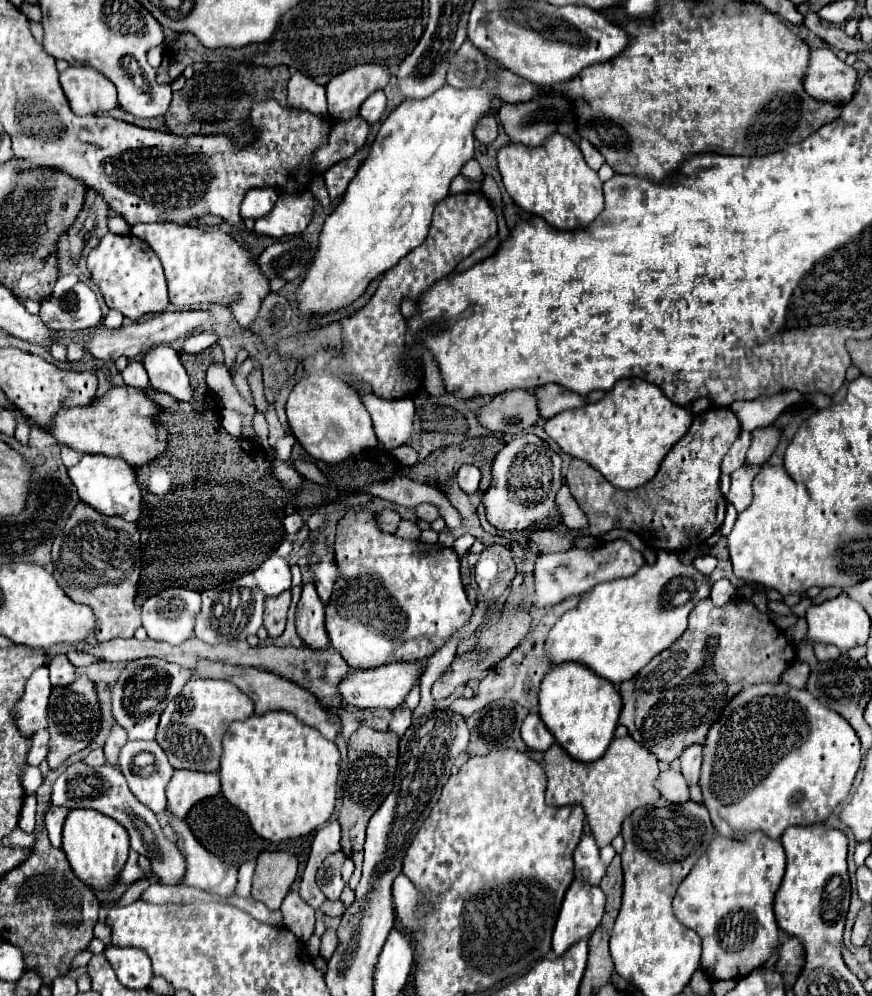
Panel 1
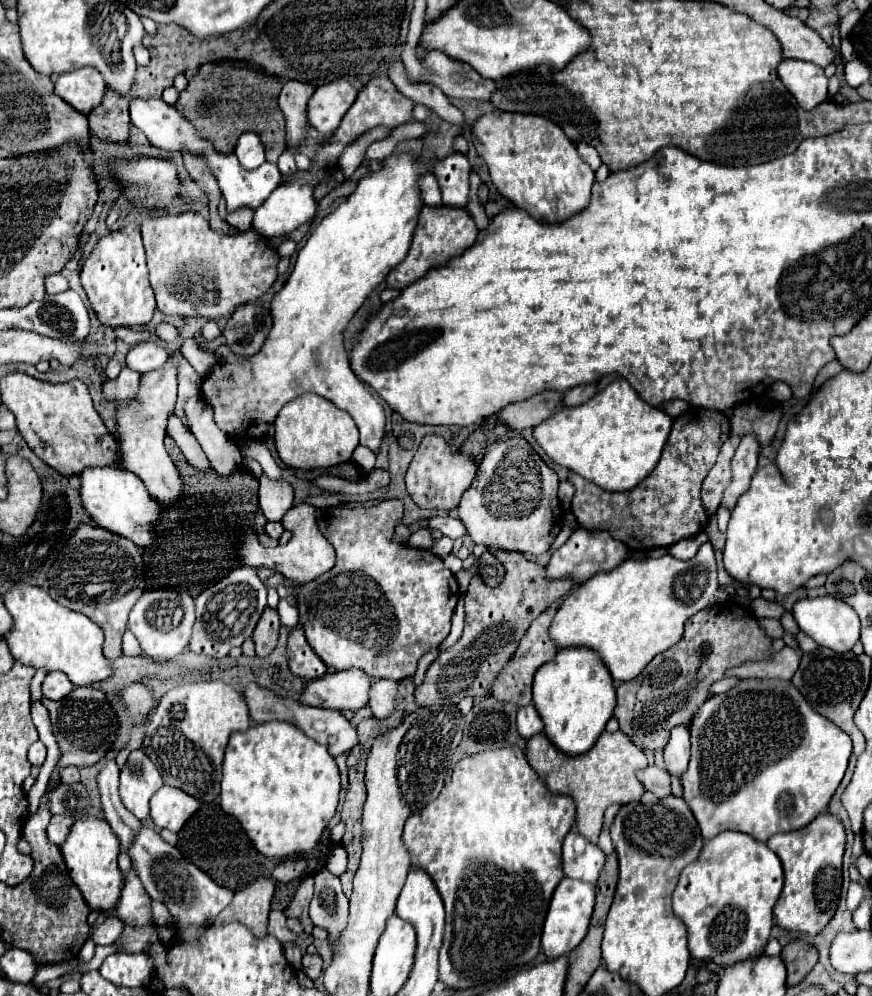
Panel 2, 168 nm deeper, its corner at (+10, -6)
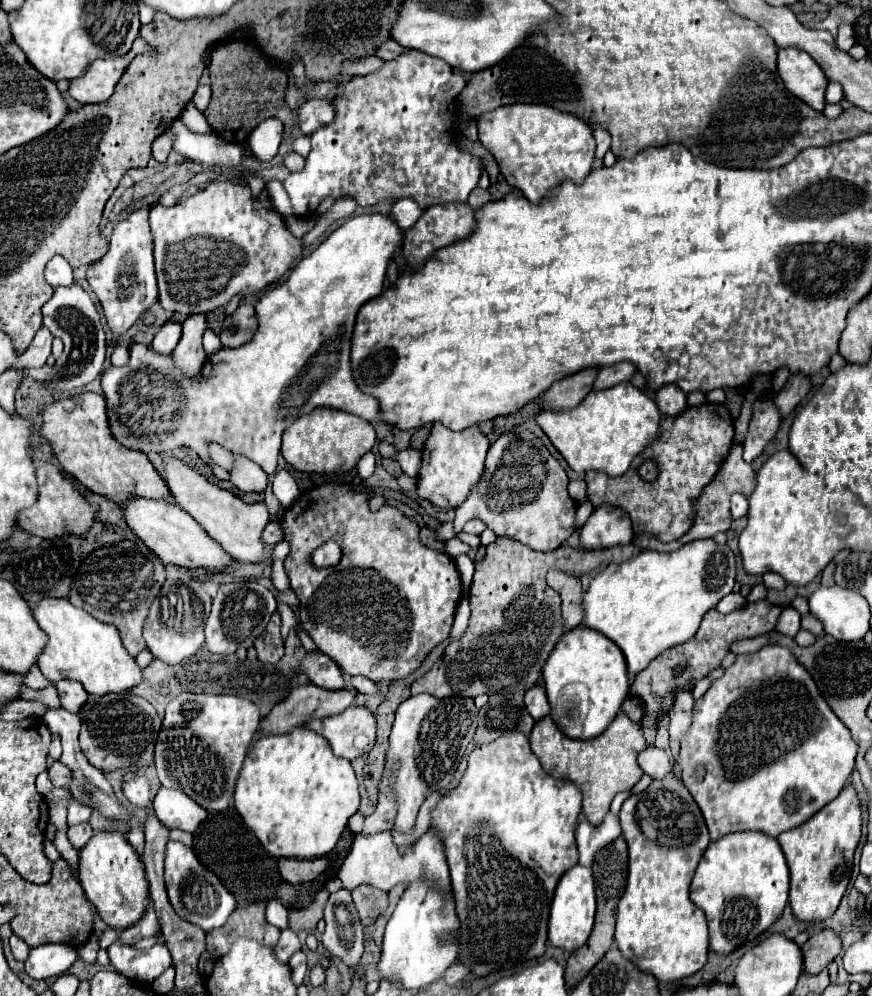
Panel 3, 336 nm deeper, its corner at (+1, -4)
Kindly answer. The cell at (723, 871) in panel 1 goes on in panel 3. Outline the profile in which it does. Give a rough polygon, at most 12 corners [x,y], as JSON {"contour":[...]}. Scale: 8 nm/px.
{"contour":[[776,838],[710,842],[690,884],[710,950],[756,940],[788,904]]}

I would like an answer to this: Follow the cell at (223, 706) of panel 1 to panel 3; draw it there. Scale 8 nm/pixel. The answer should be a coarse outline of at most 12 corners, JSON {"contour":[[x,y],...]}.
{"contour":[[178,694],[154,748],[162,786],[226,810],[260,710]]}

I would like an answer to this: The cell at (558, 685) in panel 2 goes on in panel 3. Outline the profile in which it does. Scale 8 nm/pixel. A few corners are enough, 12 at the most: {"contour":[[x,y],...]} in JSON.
{"contour":[[578,626],[542,668],[554,724],[600,736],[628,696],[626,660]]}

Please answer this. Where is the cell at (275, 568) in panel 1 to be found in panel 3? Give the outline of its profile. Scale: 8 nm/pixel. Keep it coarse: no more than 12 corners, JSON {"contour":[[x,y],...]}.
{"contour":[[286,602],[278,604],[282,638],[298,624],[298,614]]}

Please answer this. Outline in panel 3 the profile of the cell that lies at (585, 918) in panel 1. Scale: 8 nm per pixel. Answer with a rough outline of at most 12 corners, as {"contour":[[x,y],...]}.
{"contour":[[592,870],[560,878],[548,922],[550,944],[584,946],[596,914]]}

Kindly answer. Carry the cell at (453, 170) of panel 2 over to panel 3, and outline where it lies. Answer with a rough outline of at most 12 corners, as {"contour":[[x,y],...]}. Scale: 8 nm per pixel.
{"contour":[[412,50],[338,88],[294,216],[466,202],[480,158],[452,140],[466,86]]}

